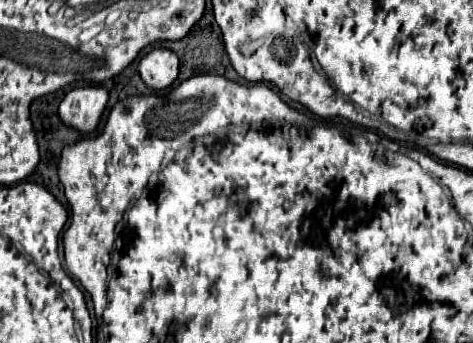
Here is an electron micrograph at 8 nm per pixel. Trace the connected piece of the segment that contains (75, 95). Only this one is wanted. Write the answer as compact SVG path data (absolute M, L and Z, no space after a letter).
M103 87L73 89L59 105L59 119L63 125L79 131L81 135L91 135L99 127L107 99L109 95Z

